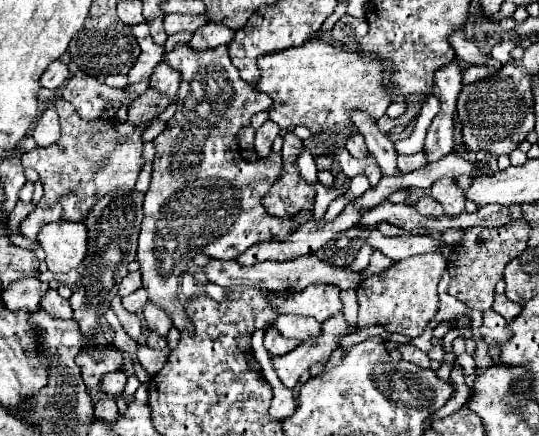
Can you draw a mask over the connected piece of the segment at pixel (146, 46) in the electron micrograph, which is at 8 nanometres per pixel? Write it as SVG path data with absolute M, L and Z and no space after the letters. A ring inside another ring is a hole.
M146 22L144 24L138 24L138 26L132 26L132 30L134 30L134 36L136 36L140 48L142 48L142 54L138 56L138 62L134 64L134 68L130 70L130 76L128 76L130 82L134 84L134 82L138 82L142 78L152 76L154 68L162 62L164 46L160 46L160 44L156 44L152 40L150 28L148 28Z

